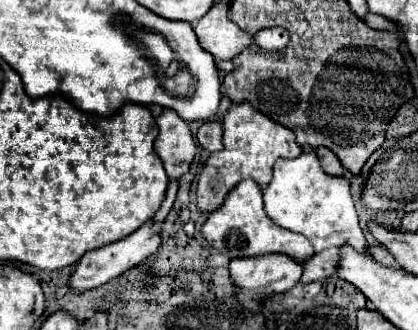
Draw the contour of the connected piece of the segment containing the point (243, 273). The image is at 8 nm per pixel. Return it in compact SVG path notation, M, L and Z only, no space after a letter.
M265 255L265 257L245 257L245 259L231 259L229 263L231 279L235 281L241 291L237 297L245 303L247 309L257 311L261 307L261 301L271 293L285 293L289 291L301 277L301 265L293 261L289 255Z

